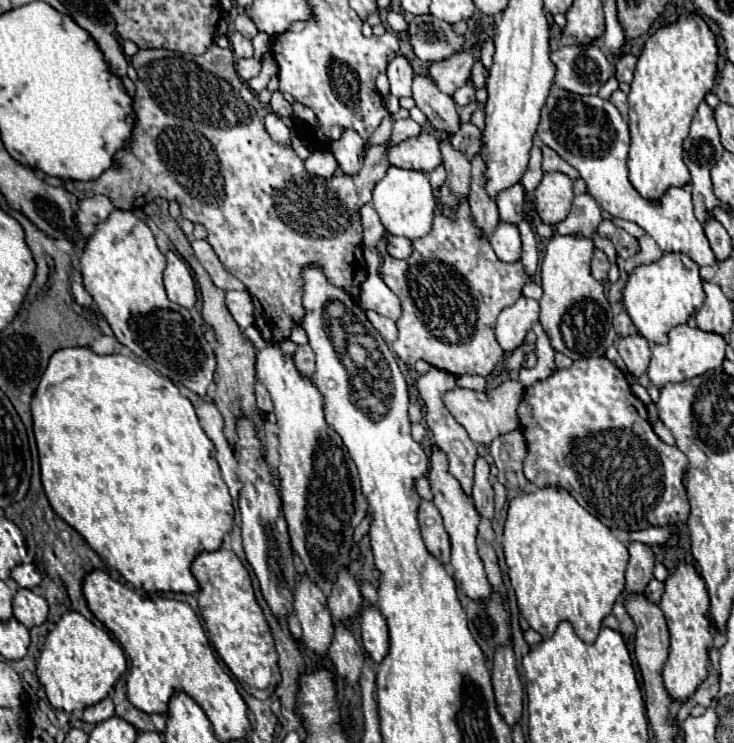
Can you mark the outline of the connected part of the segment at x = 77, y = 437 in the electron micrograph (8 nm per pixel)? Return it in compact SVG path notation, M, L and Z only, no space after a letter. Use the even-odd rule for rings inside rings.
M75 346L75 348L61 348L57 350L41 380L39 386L31 398L31 414L33 414L33 432L39 448L39 460L41 460L41 482L45 488L45 494L49 498L49 504L53 506L55 514L63 518L69 526L73 526L87 542L105 558L113 568L121 572L121 576L133 584L135 590L143 592L197 592L199 584L191 574L191 562L199 554L199 550L219 550L223 536L231 532L233 528L233 504L229 490L225 482L221 480L219 464L215 460L215 446L209 440L209 436L203 432L203 428L197 422L193 404L179 394L179 389L171 380L159 376L155 370L151 370L145 364L137 364L127 356L111 354L111 356L99 356L89 346Z

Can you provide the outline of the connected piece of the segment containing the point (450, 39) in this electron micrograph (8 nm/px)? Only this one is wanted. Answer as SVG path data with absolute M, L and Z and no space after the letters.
M433 14L415 16L407 26L409 42L419 60L439 62L465 50L465 36L457 34L449 22Z

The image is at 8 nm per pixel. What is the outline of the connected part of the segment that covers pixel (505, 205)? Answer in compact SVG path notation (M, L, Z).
M517 184L505 194L497 196L497 206L499 206L499 220L507 224L519 224L523 220L523 186Z

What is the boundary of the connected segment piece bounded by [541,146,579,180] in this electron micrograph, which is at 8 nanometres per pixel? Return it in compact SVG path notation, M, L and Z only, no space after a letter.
M545 146L545 148L541 148L541 152L543 152L543 172L563 172L571 180L579 178L579 172L573 166L569 166L555 150Z

